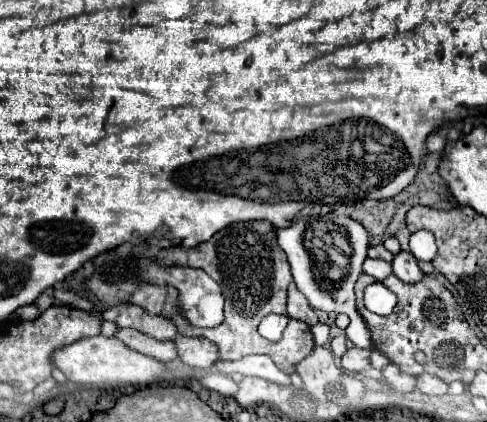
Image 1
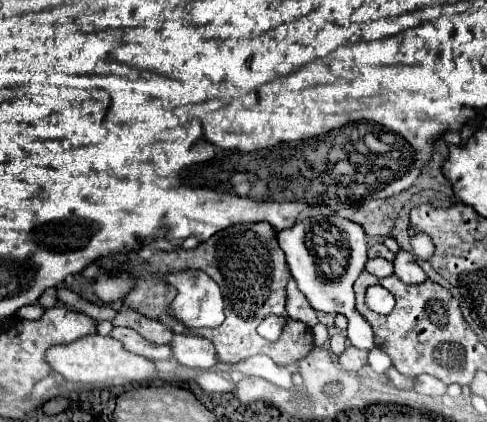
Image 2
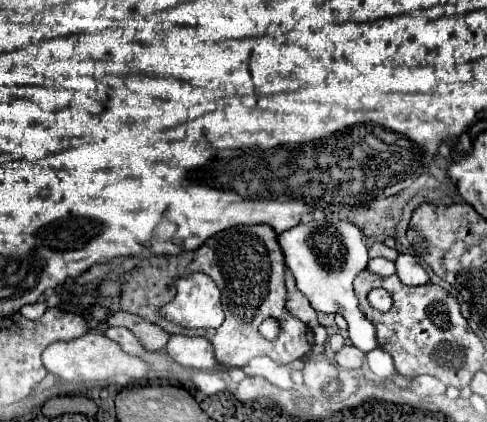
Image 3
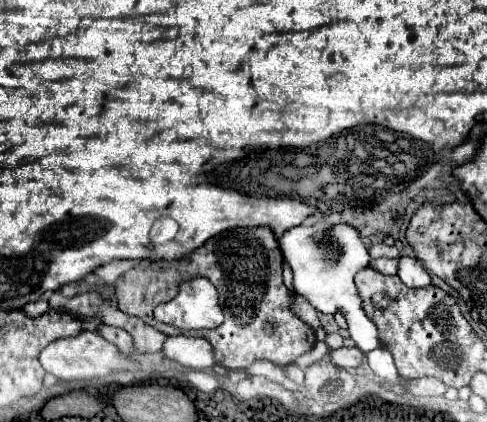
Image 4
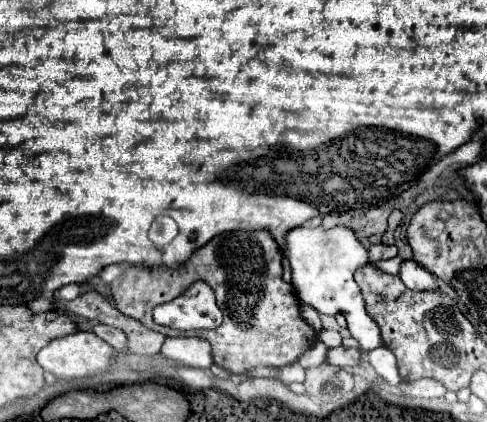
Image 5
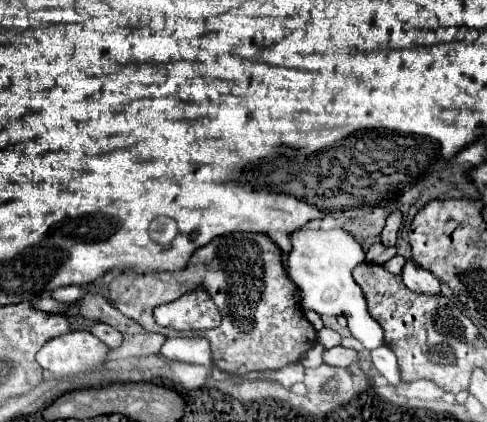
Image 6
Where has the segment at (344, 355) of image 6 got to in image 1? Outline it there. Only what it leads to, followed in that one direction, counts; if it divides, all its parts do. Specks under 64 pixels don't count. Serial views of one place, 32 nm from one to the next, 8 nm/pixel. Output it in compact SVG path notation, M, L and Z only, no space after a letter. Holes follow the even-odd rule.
M350 348L340 358L340 364L342 364L344 370L362 372L362 370L370 368L370 354L372 354L372 348Z

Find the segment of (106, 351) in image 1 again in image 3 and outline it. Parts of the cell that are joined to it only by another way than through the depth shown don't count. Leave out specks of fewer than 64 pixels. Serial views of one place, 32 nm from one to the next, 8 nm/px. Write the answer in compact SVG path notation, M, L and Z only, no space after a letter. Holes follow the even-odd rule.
M88 332L76 340L70 342L56 342L48 346L42 354L44 366L48 372L60 376L66 382L98 382L106 378L116 378L116 376L128 376L132 380L144 380L150 376L150 364L138 356L126 354L118 342L96 334Z

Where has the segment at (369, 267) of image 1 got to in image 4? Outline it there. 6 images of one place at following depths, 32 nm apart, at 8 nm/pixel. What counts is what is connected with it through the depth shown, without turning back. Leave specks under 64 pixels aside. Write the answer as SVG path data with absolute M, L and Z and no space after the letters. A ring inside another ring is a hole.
M386 258L370 260L370 268L380 274L396 274L396 258L394 260L386 260Z

